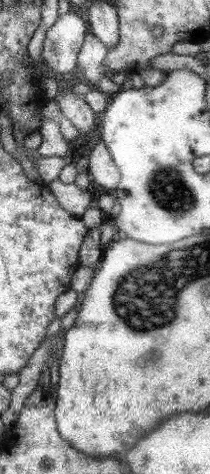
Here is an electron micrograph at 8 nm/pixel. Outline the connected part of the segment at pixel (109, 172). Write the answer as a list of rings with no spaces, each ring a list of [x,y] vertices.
[[[100,141],[89,156],[90,174],[92,174],[90,178],[94,180],[94,184],[103,186],[108,192],[118,187],[122,173],[107,145]]]

